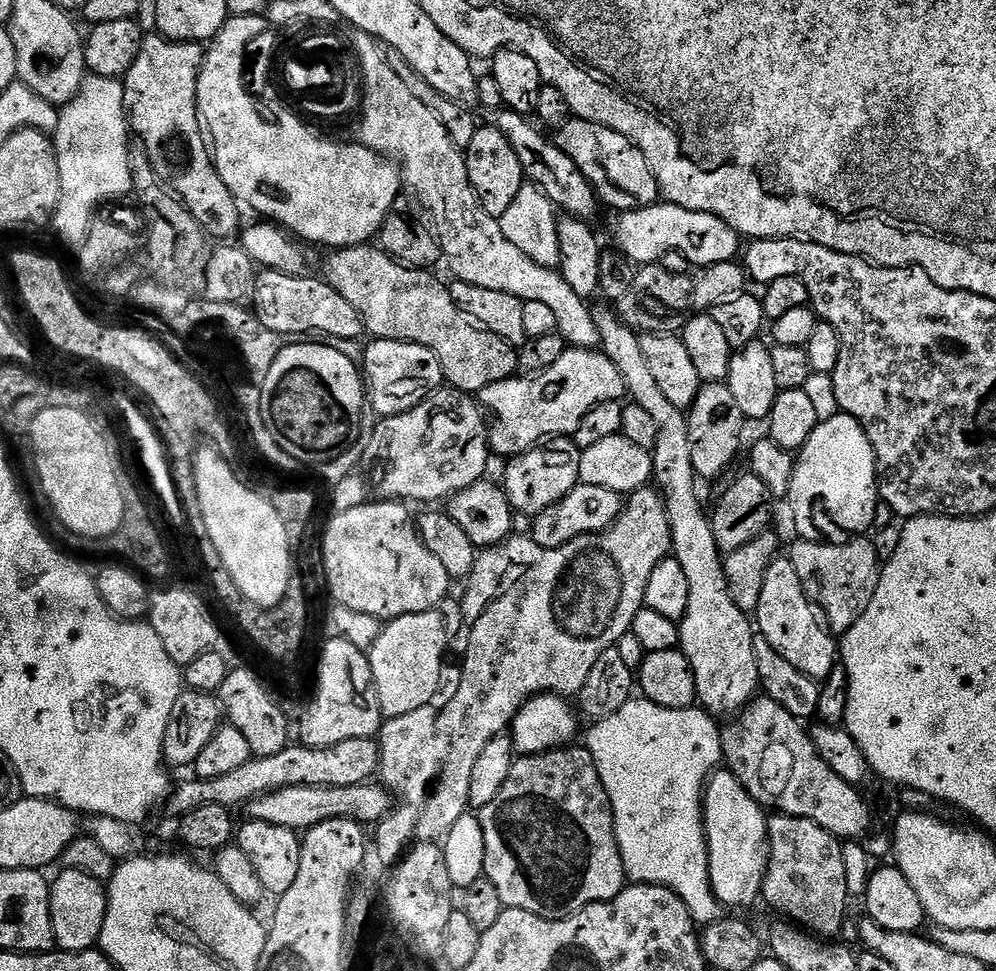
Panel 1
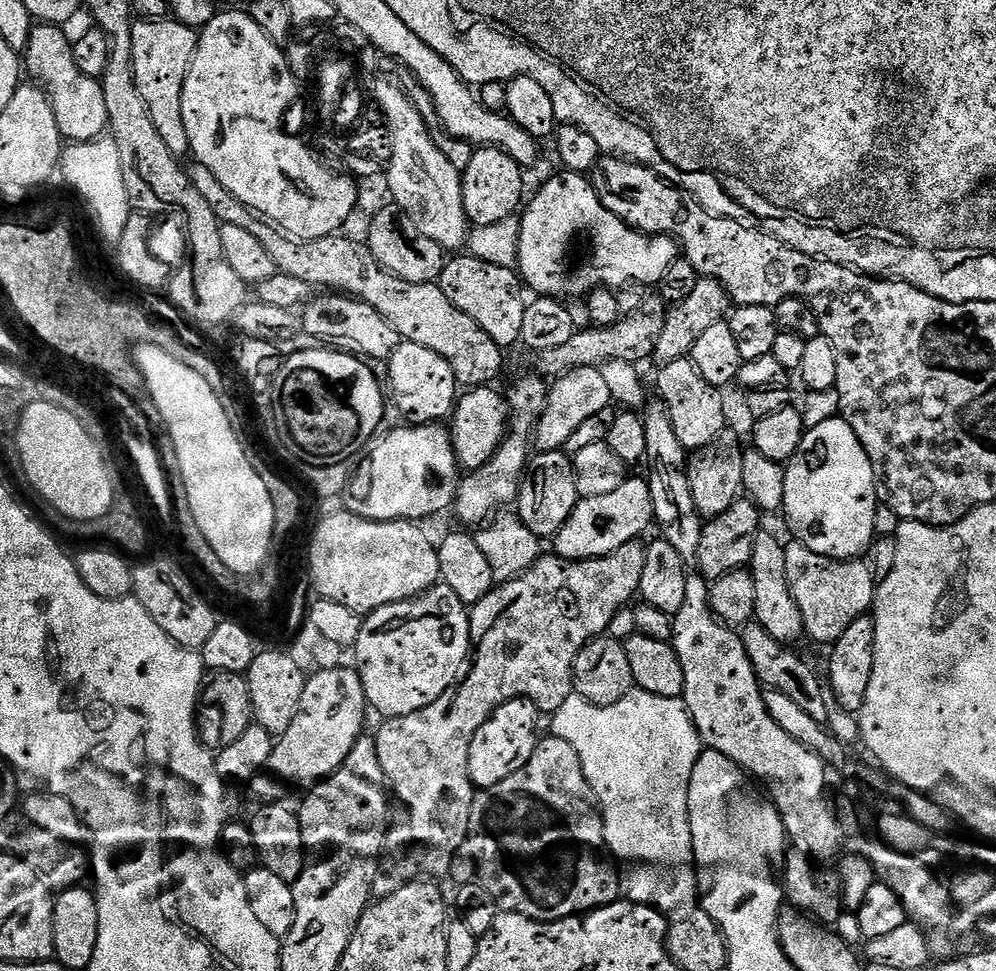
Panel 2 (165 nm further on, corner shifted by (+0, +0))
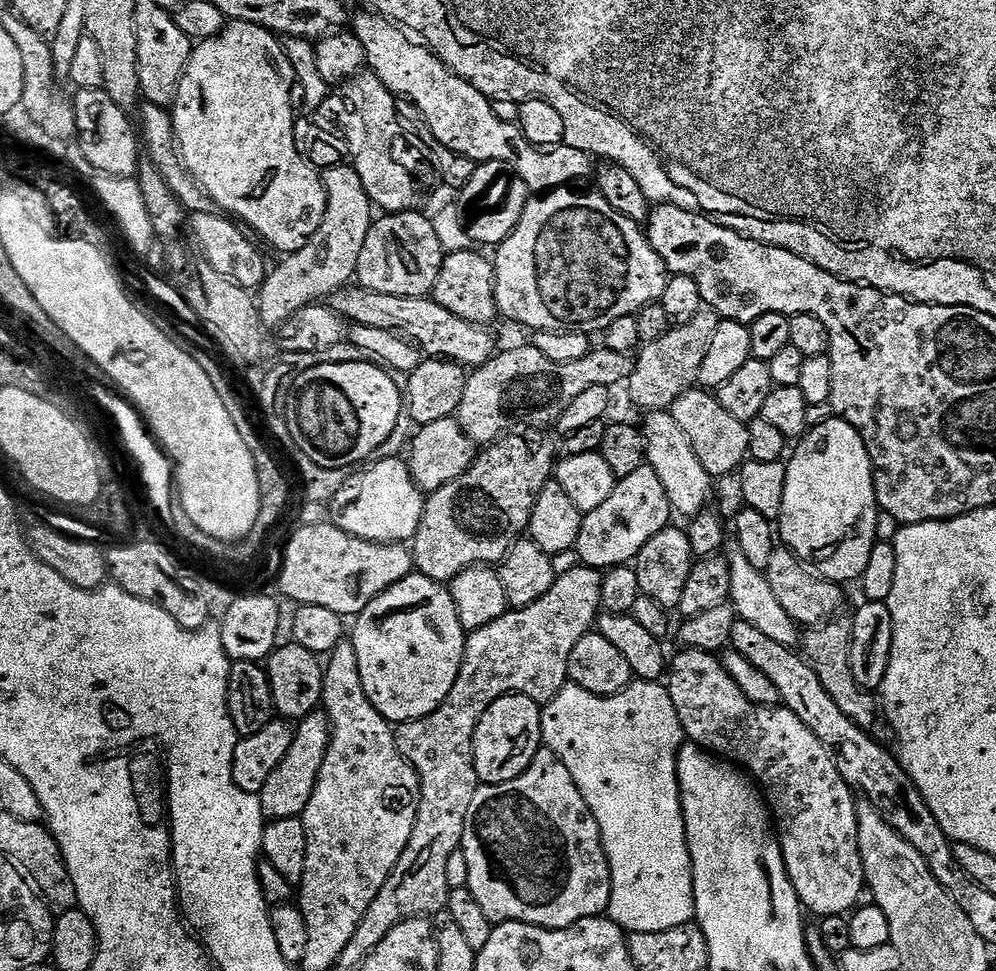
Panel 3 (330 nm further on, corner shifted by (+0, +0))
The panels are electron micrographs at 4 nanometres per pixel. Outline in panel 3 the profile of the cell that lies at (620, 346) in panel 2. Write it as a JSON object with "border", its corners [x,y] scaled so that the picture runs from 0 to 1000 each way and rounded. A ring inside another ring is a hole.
{"border":[[[536,356],[530,358],[510,358],[499,361],[492,368],[483,379],[473,380],[472,386],[466,393],[466,405],[460,432],[462,442],[474,452],[479,459],[489,459],[498,456],[511,444],[513,437],[523,437],[526,441],[550,441],[561,438],[564,426],[568,426],[568,418],[580,410],[592,398],[604,398],[605,400],[617,401],[617,395],[626,396],[633,389],[633,385],[639,376],[638,370],[632,365],[621,364],[607,356],[595,357],[588,369],[580,369],[580,373],[564,373],[557,375],[544,360]]]}

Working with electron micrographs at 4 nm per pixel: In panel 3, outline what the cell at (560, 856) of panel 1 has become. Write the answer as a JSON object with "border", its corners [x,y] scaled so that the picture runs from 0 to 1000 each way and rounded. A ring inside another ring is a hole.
{"border":[[[543,769],[541,777],[532,785],[532,789],[520,801],[503,807],[482,807],[479,811],[476,823],[472,826],[472,834],[468,834],[468,851],[462,864],[462,873],[468,884],[468,900],[470,901],[470,916],[476,921],[476,929],[484,933],[484,941],[494,953],[506,952],[509,947],[519,947],[525,952],[535,952],[541,956],[571,956],[581,947],[593,943],[606,943],[610,938],[610,930],[614,924],[614,901],[612,888],[608,884],[608,875],[604,871],[604,859],[600,855],[600,847],[588,830],[588,822],[580,814],[576,801],[572,801],[572,793],[551,770]]]}

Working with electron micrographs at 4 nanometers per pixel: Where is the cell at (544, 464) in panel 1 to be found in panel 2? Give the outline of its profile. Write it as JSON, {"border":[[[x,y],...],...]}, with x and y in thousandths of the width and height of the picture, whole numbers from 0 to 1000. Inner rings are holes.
{"border":[[[565,463],[561,465],[539,464],[530,475],[530,482],[526,485],[526,495],[522,497],[522,510],[516,516],[516,523],[522,536],[537,552],[554,554],[560,546],[564,546],[568,533],[572,533],[576,521],[583,513],[578,499],[578,480],[575,471]]]}

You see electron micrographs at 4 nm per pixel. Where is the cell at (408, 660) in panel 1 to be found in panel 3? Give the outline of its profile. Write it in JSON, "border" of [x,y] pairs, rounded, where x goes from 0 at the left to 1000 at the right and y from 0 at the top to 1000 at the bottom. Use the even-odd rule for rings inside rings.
{"border":[[[421,591],[404,595],[392,608],[380,612],[367,628],[356,635],[351,647],[351,658],[355,665],[355,674],[359,674],[359,694],[363,694],[363,711],[367,711],[367,719],[388,739],[390,745],[401,748],[428,739],[448,723],[452,711],[462,693],[466,681],[466,661],[468,652],[464,641],[460,641],[460,628],[454,619],[453,609],[443,598],[433,597]]]}

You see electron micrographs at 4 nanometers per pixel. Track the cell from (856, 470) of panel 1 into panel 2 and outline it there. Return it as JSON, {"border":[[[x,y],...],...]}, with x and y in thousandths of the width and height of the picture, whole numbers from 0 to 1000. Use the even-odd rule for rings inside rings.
{"border":[[[846,430],[827,433],[808,444],[801,463],[791,475],[789,488],[789,513],[786,530],[791,530],[791,540],[802,559],[807,560],[817,571],[832,573],[838,577],[858,577],[866,574],[874,565],[881,555],[878,546],[878,529],[880,528],[880,493],[873,472],[861,455],[861,447]]]}

